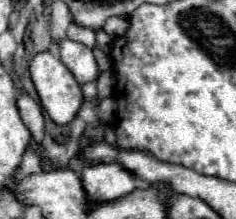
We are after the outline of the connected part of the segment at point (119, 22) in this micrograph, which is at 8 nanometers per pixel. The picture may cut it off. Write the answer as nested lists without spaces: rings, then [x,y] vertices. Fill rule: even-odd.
[[[115,16],[115,18],[109,18],[107,20],[107,24],[105,24],[105,32],[109,34],[109,36],[123,36],[125,32],[127,32],[127,28],[129,28],[129,20],[127,18],[121,18],[121,16]]]

